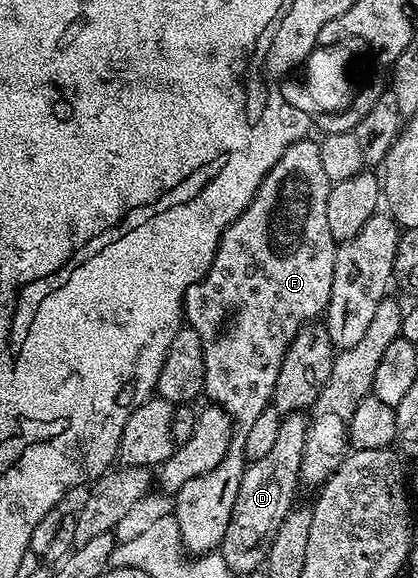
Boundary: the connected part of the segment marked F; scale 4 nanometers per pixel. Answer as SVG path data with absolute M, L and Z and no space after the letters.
M310 140L292 143L292 147L280 155L276 167L272 167L260 183L252 203L248 203L246 210L224 231L210 270L186 292L184 321L200 335L200 347L204 347L205 396L230 416L237 430L230 438L230 452L224 459L220 459L208 475L188 479L188 483L173 494L172 515L182 536L181 546L190 555L212 553L221 546L232 519L232 507L236 507L236 495L240 495L240 483L246 474L248 461L243 456L246 432L251 430L260 411L271 404L286 348L303 325L325 314L332 295L336 252L336 242L328 229L328 195L332 182L324 175L324 163L320 163L319 142Z

